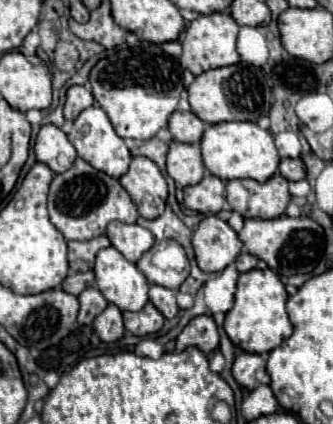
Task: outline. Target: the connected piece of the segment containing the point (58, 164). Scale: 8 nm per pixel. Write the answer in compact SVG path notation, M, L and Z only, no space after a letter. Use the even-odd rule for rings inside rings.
M46 124L40 128L36 136L34 152L36 152L38 162L48 164L56 174L70 170L78 156L68 136L54 124Z

